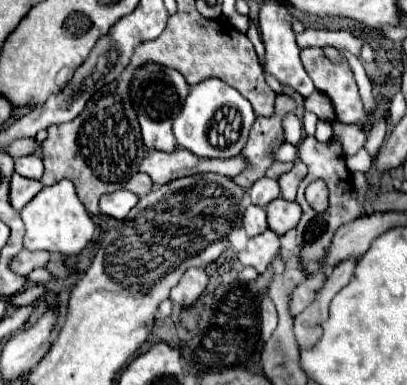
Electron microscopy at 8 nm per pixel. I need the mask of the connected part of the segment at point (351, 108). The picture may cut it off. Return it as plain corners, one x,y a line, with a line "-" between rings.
309,47
301,51
301,63
315,87
331,99
335,121
351,125
367,119
367,113
361,107
353,71
345,59
343,63
329,63
319,47

